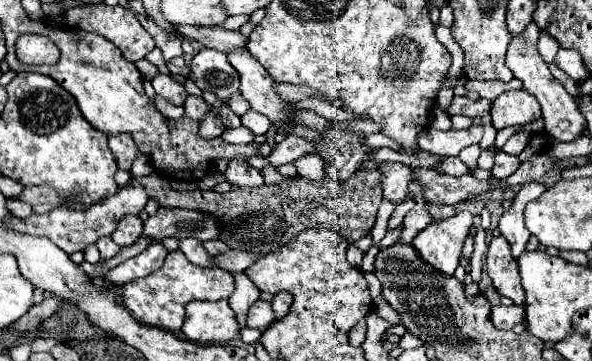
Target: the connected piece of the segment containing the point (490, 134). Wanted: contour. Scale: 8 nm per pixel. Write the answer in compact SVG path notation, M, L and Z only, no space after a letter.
M490 114L482 116L482 125L484 129L482 140L479 146L482 150L486 150L494 146L497 130L493 127Z

